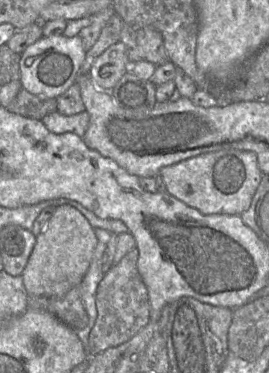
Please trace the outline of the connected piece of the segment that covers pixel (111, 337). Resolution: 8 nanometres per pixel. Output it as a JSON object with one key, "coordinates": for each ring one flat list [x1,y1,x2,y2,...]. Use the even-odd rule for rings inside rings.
{"coordinates":[[134,248,104,272,97,288,98,315,89,335,88,356,127,342,150,321,149,295,137,270,137,259,138,251]]}

